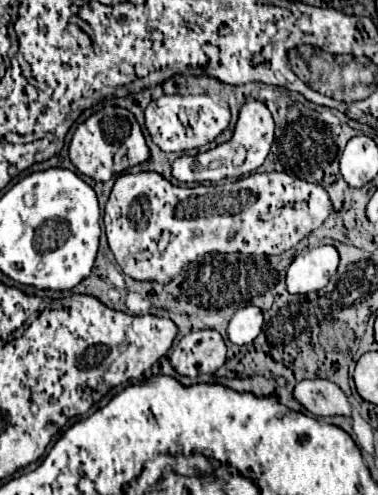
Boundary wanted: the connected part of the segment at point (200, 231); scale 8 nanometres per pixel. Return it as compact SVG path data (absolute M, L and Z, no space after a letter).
M157 172L121 174L105 206L105 234L123 272L135 280L169 282L181 268L201 254L209 252L245 252L245 254L283 254L297 246L309 232L317 230L333 212L333 202L321 184L311 184L285 172L263 172L229 184L211 184L197 188L173 186Z

